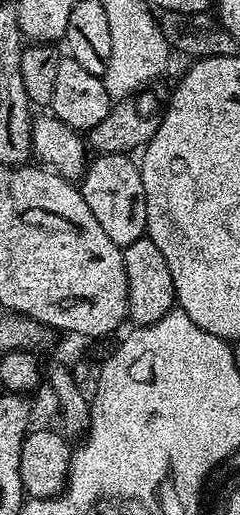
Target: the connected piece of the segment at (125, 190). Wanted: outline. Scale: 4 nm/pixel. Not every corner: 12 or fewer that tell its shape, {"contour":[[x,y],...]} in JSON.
{"contour":[[96,154],[85,205],[125,248],[147,229],[145,185],[130,154]]}

